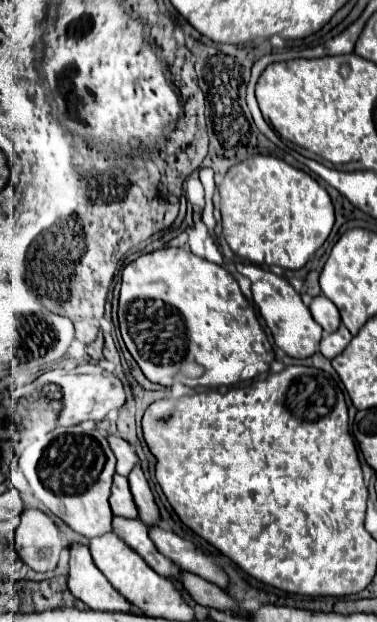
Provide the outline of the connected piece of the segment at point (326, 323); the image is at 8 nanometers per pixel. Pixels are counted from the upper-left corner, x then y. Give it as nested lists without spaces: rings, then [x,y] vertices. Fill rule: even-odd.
[[[318,295],[312,299],[310,303],[310,313],[314,317],[314,321],[326,331],[326,333],[332,333],[338,329],[340,325],[340,315],[338,315],[338,309],[334,307],[334,303],[330,299],[326,299],[324,295]]]

